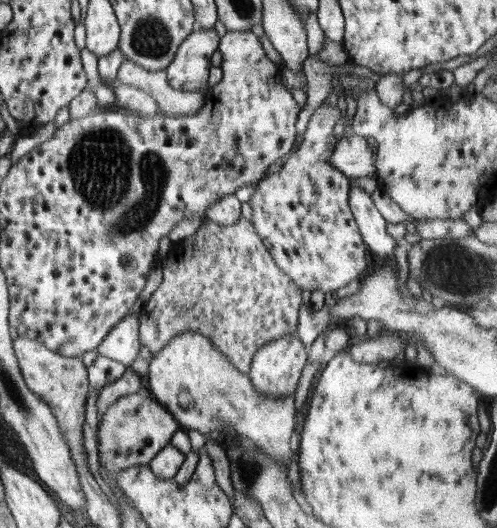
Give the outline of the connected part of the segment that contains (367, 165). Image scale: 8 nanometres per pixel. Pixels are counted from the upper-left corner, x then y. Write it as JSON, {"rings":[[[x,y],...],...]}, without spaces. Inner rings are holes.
{"rings":[[[343,134],[330,161],[349,179],[376,176],[376,149],[371,149],[367,139],[358,134]]]}

